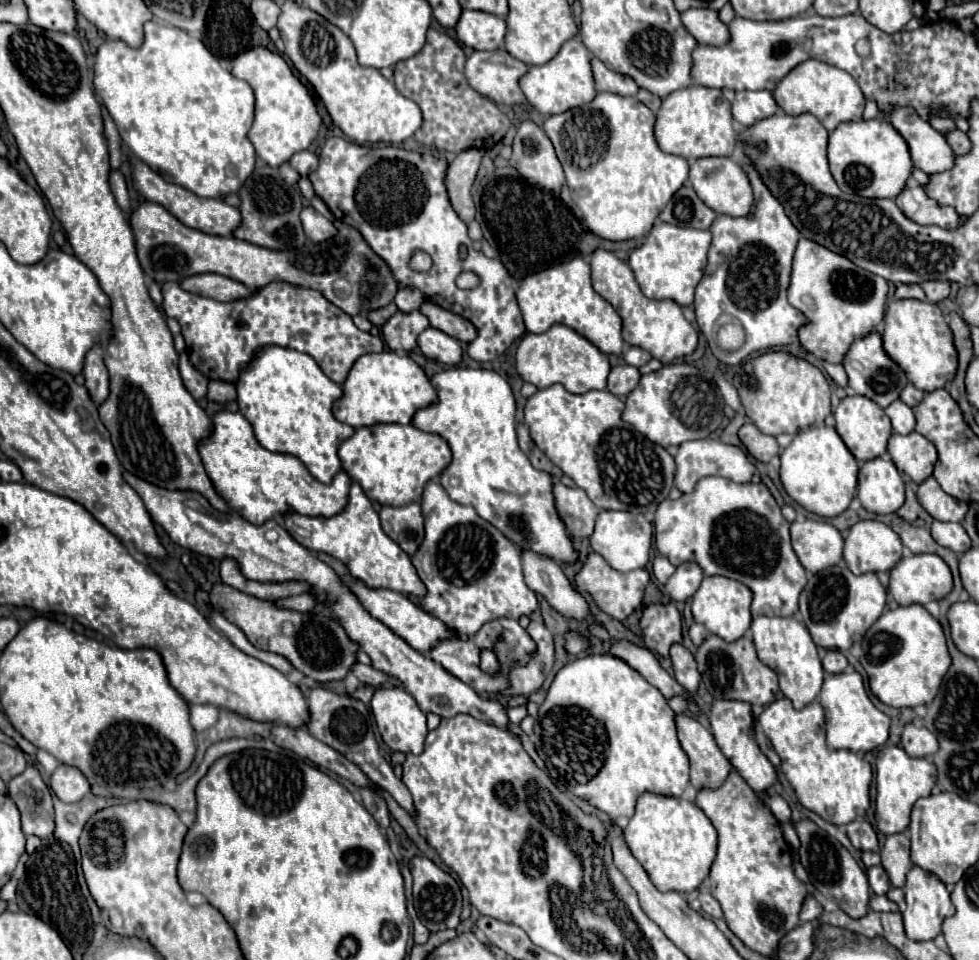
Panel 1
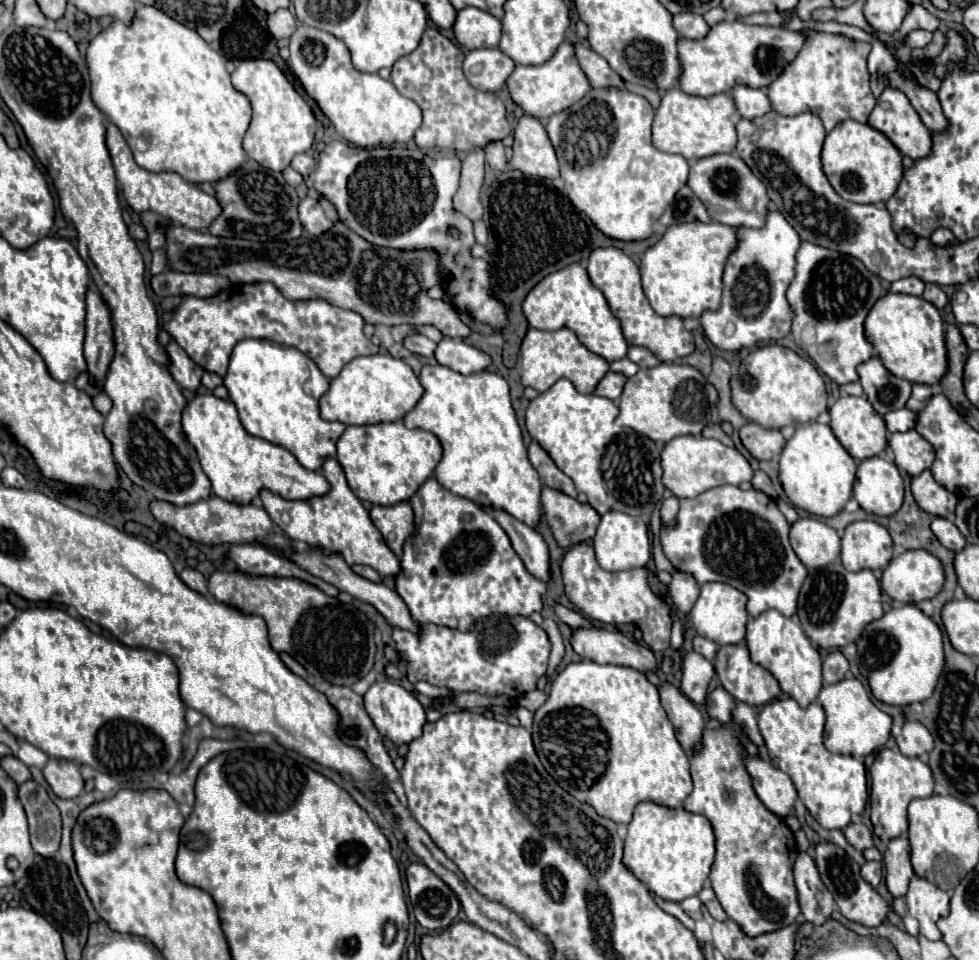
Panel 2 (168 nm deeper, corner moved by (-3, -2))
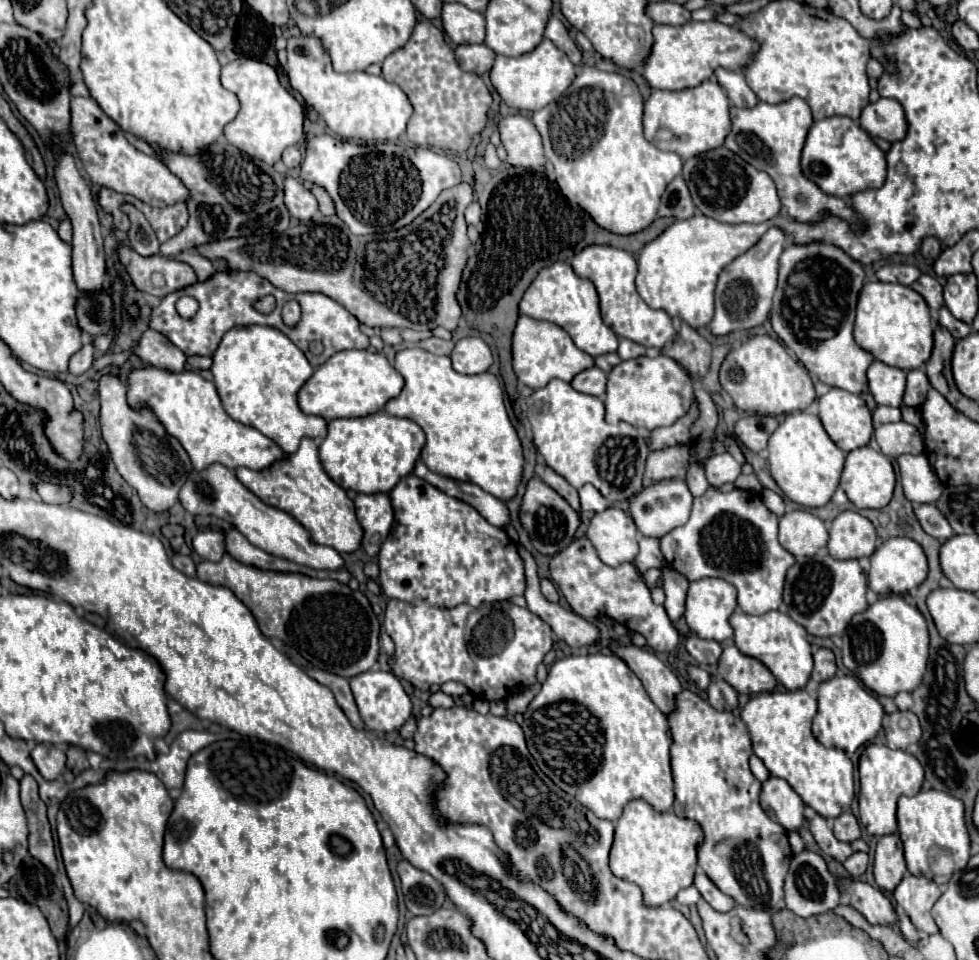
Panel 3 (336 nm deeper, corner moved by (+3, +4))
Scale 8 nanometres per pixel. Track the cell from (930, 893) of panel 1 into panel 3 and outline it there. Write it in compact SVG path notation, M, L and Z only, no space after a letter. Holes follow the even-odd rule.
M906 873L900 885L894 889L896 903L910 917L914 927L924 933L938 933L938 925L934 923L930 909L940 899L940 889L932 879L916 877Z

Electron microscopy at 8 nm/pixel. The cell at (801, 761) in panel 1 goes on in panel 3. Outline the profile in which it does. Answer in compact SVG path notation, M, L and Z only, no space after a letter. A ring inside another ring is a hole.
M804 689L786 691L786 693L776 693L776 691L758 693L750 697L750 701L740 709L740 719L748 727L754 755L762 759L770 775L786 779L806 805L810 805L824 819L834 819L854 799L854 767L842 749L828 749L812 735L810 725L812 725L812 717L816 715L816 707L818 707L816 699L812 699Z

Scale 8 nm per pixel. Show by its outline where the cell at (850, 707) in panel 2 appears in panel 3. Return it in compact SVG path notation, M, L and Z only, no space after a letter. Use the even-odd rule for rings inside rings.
M834 677L818 689L818 713L812 721L812 733L824 747L836 747L852 755L860 745L876 737L882 729L882 717L882 705L858 683L856 677Z

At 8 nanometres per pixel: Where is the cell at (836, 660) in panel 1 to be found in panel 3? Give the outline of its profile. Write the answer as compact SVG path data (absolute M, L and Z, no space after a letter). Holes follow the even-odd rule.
M818 649L814 653L814 669L812 679L816 683L824 683L826 679L832 679L836 673L836 659L830 649Z

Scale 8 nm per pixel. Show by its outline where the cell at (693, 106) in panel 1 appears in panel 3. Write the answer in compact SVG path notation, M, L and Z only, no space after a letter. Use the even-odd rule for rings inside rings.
M702 81L698 87L682 89L682 91L660 91L654 89L650 97L644 103L644 137L656 145L662 151L678 153L682 159L690 159L694 155L700 155L702 151L710 151L714 147L720 147L730 133L730 101L724 93L724 89L716 81Z

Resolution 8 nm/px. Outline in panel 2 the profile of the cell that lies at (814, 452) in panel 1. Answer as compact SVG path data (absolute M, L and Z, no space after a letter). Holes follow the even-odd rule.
M812 421L796 427L794 437L786 441L780 457L780 483L792 505L818 517L834 517L852 497L854 479L856 463L840 441L836 441L836 435L828 425Z

